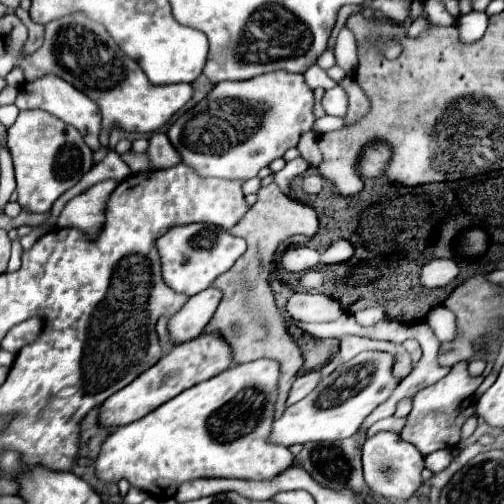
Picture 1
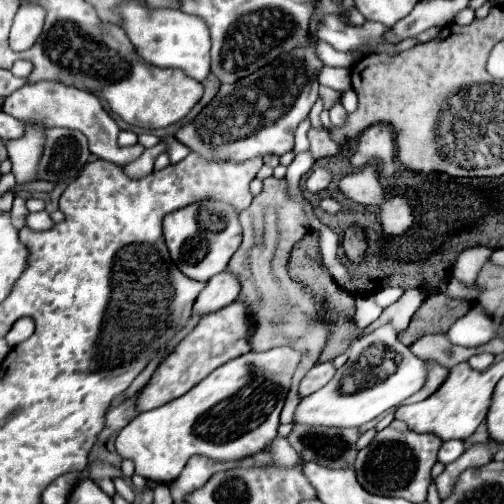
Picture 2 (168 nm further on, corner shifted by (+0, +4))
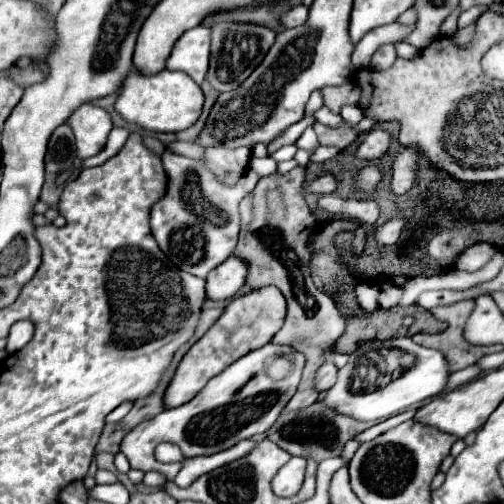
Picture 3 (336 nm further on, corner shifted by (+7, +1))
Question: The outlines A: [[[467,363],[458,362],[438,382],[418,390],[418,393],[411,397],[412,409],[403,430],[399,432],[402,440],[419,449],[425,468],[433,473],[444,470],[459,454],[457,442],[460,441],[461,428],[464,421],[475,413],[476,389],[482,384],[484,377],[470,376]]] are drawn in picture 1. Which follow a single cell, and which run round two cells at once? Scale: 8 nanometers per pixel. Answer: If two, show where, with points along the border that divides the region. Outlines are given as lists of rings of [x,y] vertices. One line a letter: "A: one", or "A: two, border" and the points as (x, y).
A: two, border (456, 447), (439, 449), (423, 457)

